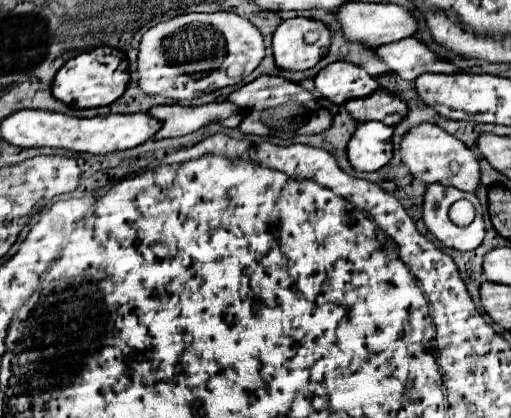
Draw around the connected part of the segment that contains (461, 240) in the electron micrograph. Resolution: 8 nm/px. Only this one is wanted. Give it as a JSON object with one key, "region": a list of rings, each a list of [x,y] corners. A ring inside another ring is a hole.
{"region":[[[431,184],[425,192],[425,204],[423,204],[423,220],[425,226],[429,228],[431,234],[435,234],[435,238],[453,250],[475,250],[477,246],[481,246],[483,238],[485,238],[485,224],[483,224],[483,206],[479,204],[475,194],[467,194],[461,192],[457,188],[451,186],[443,186],[443,184]],[[467,198],[475,204],[477,208],[477,216],[473,220],[473,224],[469,224],[467,228],[459,228],[449,220],[449,208],[453,202]]]}

